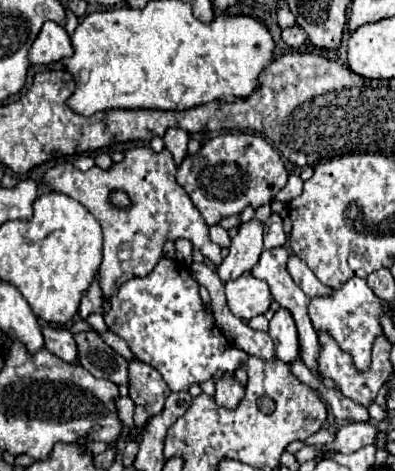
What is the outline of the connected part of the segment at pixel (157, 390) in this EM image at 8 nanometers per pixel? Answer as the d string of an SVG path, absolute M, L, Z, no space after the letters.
M132 360L128 370L130 370L130 398L134 400L134 404L144 406L150 416L158 416L164 408L164 400L168 398L170 388L152 366L140 360Z

